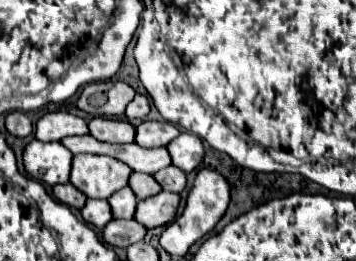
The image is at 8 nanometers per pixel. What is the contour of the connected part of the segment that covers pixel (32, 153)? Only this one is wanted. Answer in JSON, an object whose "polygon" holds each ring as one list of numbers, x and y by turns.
{"polygon":[[33,139,23,153,23,165,27,173,47,185,67,183,71,173,73,153,63,143,43,143]]}

